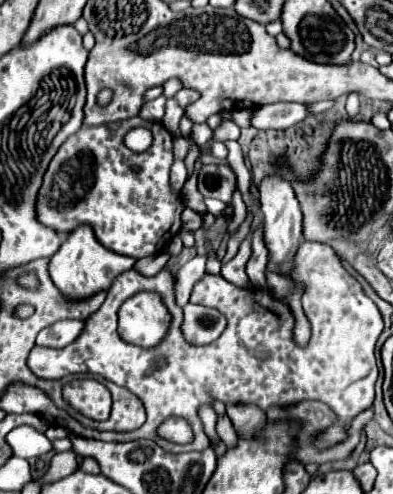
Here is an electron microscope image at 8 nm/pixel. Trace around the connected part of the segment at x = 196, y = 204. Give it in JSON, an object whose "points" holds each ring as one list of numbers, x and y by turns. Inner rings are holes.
{"points":[[197,158,194,171,191,177,186,181,187,183,183,186,181,194,186,207,203,214,207,211,207,208,203,202,203,196,199,193,197,188,197,174,199,174,201,166,201,161]]}

